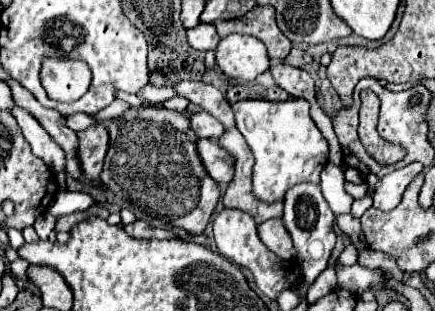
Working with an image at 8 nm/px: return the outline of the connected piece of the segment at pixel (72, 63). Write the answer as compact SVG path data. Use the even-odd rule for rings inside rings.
M45 57L41 67L41 85L55 101L81 99L91 83L91 71L85 61L65 57Z

